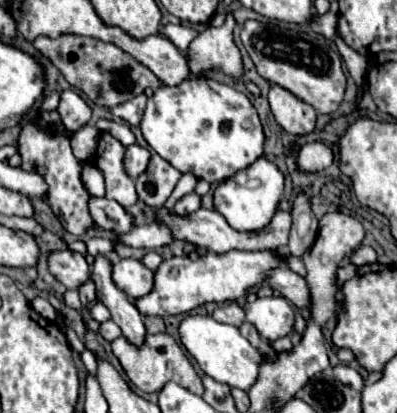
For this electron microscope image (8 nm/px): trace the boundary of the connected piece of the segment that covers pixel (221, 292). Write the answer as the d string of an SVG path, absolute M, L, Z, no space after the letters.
M231 250L225 254L207 252L199 256L197 260L191 260L187 256L181 258L169 258L159 264L153 276L153 290L147 296L141 296L139 300L133 300L135 308L143 316L171 316L179 312L191 312L201 304L207 302L233 302L243 298L249 288L261 284L265 280L265 272L269 268L279 266L279 258L275 258L269 250L265 252L241 252Z

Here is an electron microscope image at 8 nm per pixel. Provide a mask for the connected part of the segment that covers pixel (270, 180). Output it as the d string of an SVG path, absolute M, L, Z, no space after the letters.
M265 158L255 160L255 164L247 166L243 172L237 172L235 176L223 180L215 192L215 210L219 214L223 214L223 218L235 228L235 230L243 230L243 232L251 232L251 230L259 230L265 228L279 204L279 198L283 194L283 174L277 170L277 166Z

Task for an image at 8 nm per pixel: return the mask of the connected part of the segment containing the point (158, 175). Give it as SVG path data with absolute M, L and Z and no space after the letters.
M153 154L147 170L135 180L137 194L149 208L159 208L167 202L179 178L181 172L177 168L173 168L159 154Z

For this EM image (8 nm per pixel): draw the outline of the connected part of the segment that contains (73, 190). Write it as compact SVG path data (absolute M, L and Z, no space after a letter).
M29 122L23 126L19 136L19 154L23 156L23 168L27 172L37 172L45 178L49 184L49 200L47 204L51 210L63 220L63 226L71 234L85 234L89 228L93 228L93 220L89 216L87 198L89 192L83 188L81 182L81 162L73 156L69 138L65 134L53 134L41 130L35 122Z

